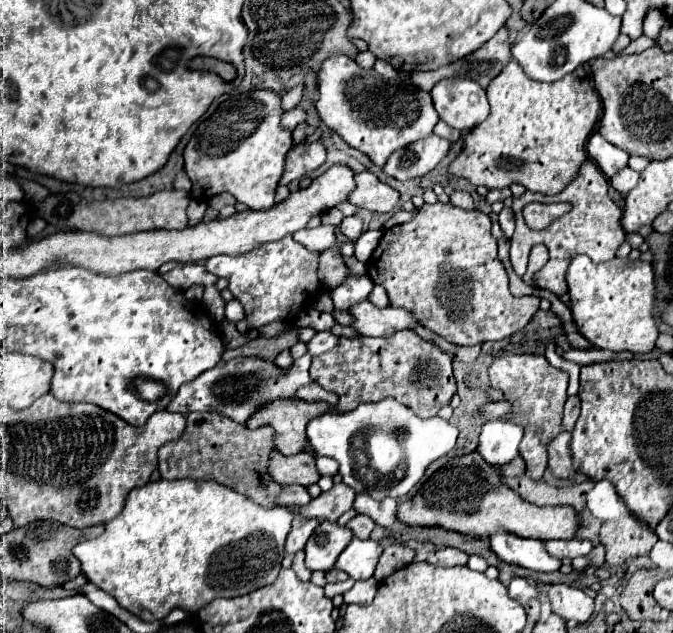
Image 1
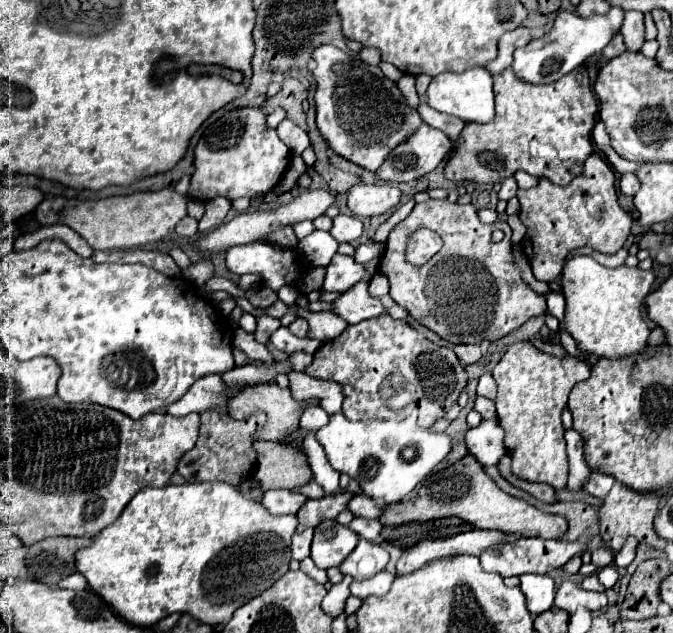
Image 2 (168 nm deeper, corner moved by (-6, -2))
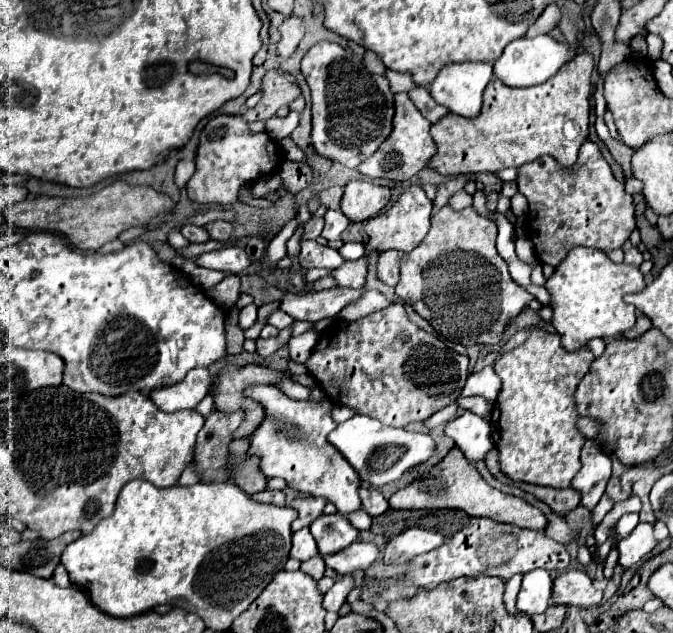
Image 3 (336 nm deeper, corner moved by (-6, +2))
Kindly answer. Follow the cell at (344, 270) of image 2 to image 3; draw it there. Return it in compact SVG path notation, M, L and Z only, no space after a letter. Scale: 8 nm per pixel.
M301 239L298 263L302 269L310 269L310 267L338 269L344 263L344 259L342 259L342 255L338 255L338 251L330 249L328 245L320 245L315 240Z

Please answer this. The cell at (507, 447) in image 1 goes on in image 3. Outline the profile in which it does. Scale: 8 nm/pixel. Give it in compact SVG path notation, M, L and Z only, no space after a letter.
M464 411L456 419L448 421L444 433L456 443L468 461L484 459L484 455L494 447L490 423L472 411Z

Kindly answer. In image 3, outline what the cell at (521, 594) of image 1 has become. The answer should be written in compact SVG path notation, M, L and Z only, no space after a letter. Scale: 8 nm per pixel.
M534 569L524 575L516 609L526 615L536 615L542 613L548 603L550 603L550 593L552 593L552 577L544 569Z

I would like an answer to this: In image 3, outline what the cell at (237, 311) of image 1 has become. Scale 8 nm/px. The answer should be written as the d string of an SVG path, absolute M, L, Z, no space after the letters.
M254 303L248 305L248 307L244 307L244 309L240 309L240 319L238 319L240 329L252 327L256 323L256 317L258 317L258 307Z

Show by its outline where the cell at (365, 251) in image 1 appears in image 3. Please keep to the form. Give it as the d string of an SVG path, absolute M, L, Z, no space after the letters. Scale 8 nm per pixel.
M344 243L340 247L340 255L344 255L344 259L360 259L364 251L364 243Z

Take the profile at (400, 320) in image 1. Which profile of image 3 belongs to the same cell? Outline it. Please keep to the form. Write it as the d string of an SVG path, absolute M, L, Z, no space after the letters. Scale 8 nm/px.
M332 287L324 291L304 291L286 293L280 301L280 309L292 319L302 319L316 323L324 317L336 317L342 307L354 303L362 295L362 289Z

